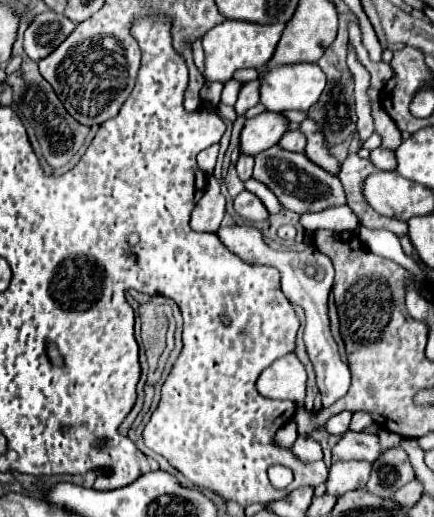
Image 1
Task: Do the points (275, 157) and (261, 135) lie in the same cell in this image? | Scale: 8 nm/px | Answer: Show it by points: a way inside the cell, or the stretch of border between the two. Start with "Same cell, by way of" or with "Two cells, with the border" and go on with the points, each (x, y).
Two cells, with the border (254, 156), (257, 155), (257, 153), (261, 153), (261, 151), (266, 151), (267, 149), (270, 149), (271, 147), (274, 147), (275, 145), (279, 144)

